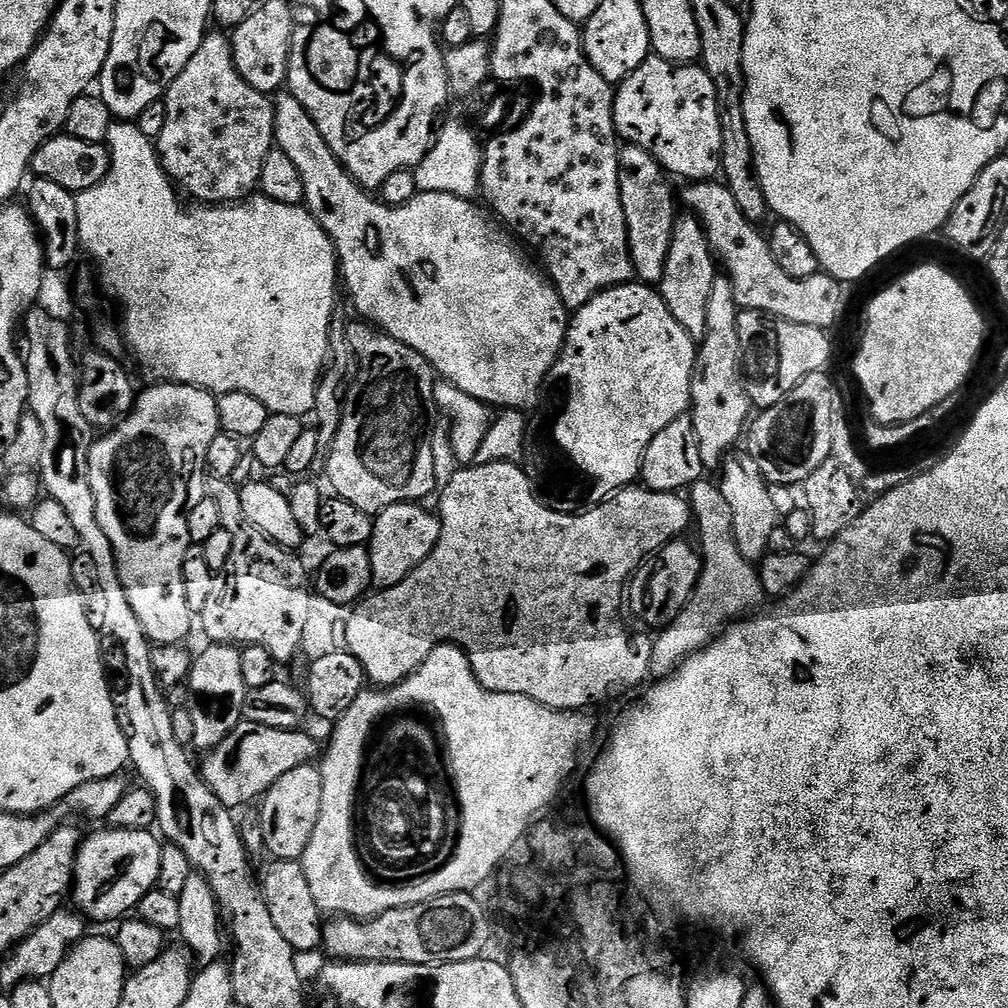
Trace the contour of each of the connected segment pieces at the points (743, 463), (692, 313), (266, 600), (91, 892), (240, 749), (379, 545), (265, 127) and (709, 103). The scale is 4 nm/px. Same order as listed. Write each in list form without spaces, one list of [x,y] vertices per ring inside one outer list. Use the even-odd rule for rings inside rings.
[[[733,450],[724,457],[722,465],[722,473],[724,477],[718,480],[722,494],[726,498],[726,502],[730,505],[730,514],[734,518],[734,526],[732,527],[732,535],[736,538],[736,545],[742,554],[742,558],[759,562],[768,555],[768,543],[770,542],[770,534],[774,534],[774,530],[778,526],[778,517],[774,510],[774,498],[770,498],[770,485],[767,478],[762,474],[762,470],[758,470],[758,462],[754,462],[754,458],[746,450]]]
[[[694,214],[684,215],[681,215],[676,225],[672,227],[670,254],[666,258],[666,270],[664,277],[660,279],[658,291],[677,322],[692,337],[702,338],[708,333],[706,306],[710,302],[710,290],[714,290],[718,261],[713,253],[712,243],[708,241],[706,230],[698,217]]]
[[[212,476],[206,488],[207,495],[214,502],[218,502],[220,527],[230,534],[230,558],[226,561],[223,572],[216,577],[216,585],[206,601],[206,606],[198,613],[198,624],[204,627],[207,638],[214,644],[230,644],[233,646],[262,646],[262,650],[270,650],[277,665],[288,664],[297,655],[301,655],[303,635],[306,622],[309,621],[310,606],[313,593],[310,588],[310,572],[304,569],[302,561],[296,557],[295,551],[283,548],[274,543],[262,530],[258,530],[246,518],[242,510],[240,488],[231,479],[223,476]]]
[[[104,826],[93,836],[85,835],[76,855],[76,870],[70,889],[76,899],[75,911],[92,920],[116,920],[127,917],[140,900],[157,887],[161,841],[151,831]]]
[[[241,722],[217,748],[203,757],[203,778],[229,810],[237,810],[251,800],[259,801],[282,774],[317,759],[316,740],[306,733],[304,730],[278,730],[274,726]]]
[[[420,502],[395,504],[375,517],[368,553],[372,559],[372,582],[377,589],[393,588],[402,582],[434,550],[440,537],[440,517],[424,507]]]
[[[212,30],[205,35],[202,46],[194,50],[194,58],[186,62],[182,74],[174,78],[164,93],[163,102],[166,126],[162,126],[162,134],[154,142],[160,153],[160,165],[173,182],[196,199],[193,201],[215,206],[246,200],[257,191],[262,178],[262,162],[266,162],[266,154],[272,152],[276,138],[274,100],[271,95],[254,90],[254,86],[238,74],[231,39],[223,31]]]
[[[649,55],[648,61],[638,71],[620,81],[615,93],[616,135],[621,141],[646,149],[664,167],[665,172],[673,177],[681,176],[684,182],[710,180],[721,171],[720,99],[712,75],[699,63],[671,64],[658,55]]]

